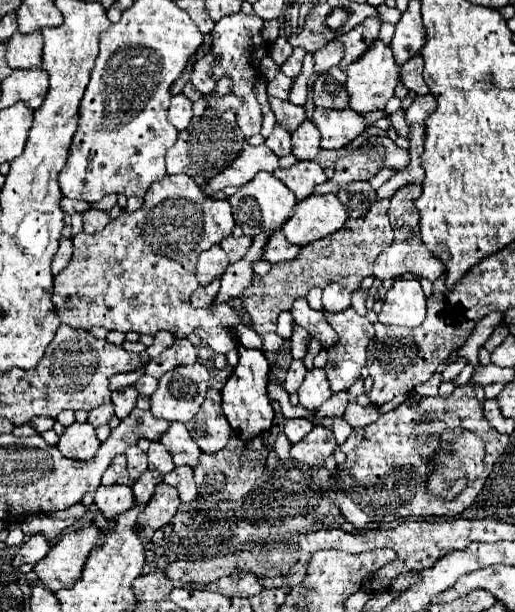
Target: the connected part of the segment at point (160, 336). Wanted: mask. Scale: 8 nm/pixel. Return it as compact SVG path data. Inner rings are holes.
M164 331L164 333L156 333L156 335L154 335L154 343L146 349L146 353L148 353L150 357L156 357L156 355L162 353L164 349L168 349L172 341L176 341L176 339L174 339L170 333L166 333L166 331Z

